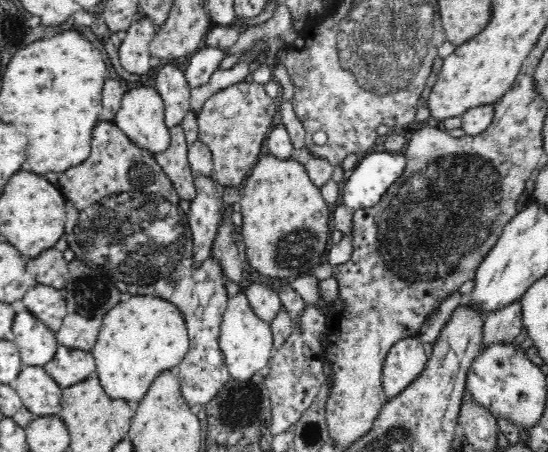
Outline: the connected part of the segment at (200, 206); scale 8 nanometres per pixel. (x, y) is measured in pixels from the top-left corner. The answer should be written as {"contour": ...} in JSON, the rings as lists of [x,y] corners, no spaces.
{"contour":[[[211,177],[194,178],[196,196],[190,201],[188,228],[192,236],[192,263],[199,268],[212,256],[213,242],[221,224],[222,189]]]}

